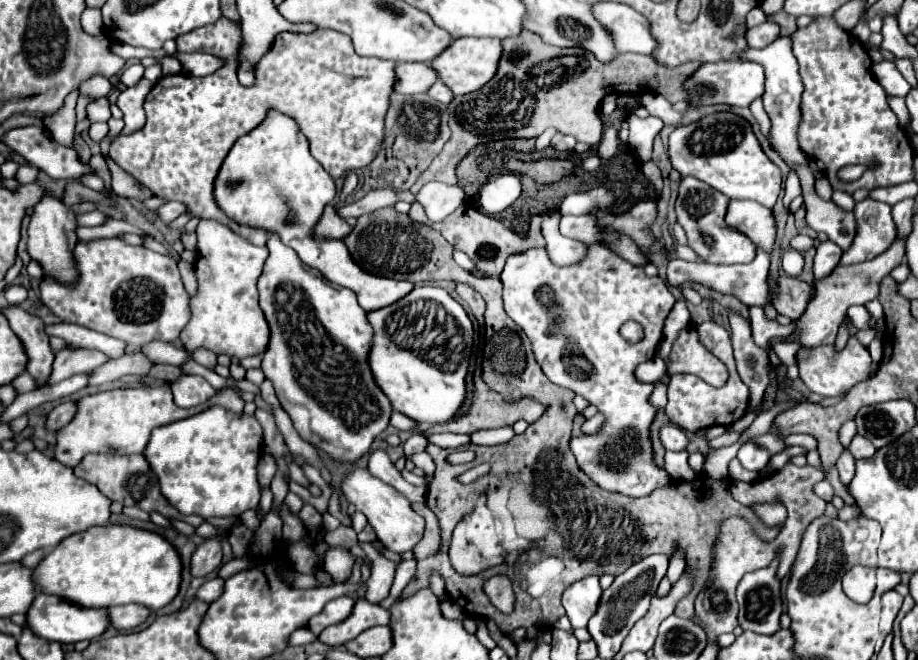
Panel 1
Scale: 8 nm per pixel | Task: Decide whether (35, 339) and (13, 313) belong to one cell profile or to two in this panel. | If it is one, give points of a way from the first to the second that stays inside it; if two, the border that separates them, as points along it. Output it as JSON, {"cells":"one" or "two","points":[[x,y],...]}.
{"cells":"one","points":[[25,324]]}

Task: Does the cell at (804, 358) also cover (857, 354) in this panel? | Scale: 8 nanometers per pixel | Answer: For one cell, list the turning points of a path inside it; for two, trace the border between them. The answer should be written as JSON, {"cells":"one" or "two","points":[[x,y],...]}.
{"cells":"one","points":[[832,362]]}

